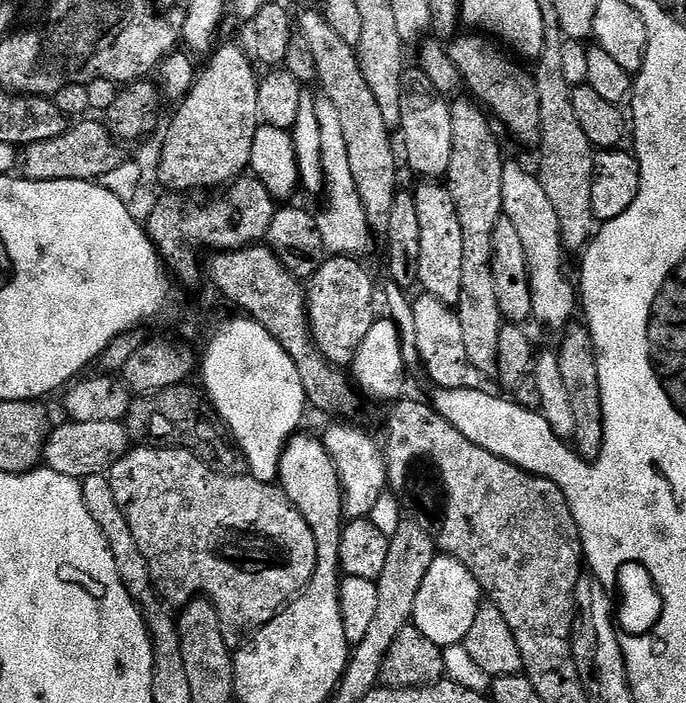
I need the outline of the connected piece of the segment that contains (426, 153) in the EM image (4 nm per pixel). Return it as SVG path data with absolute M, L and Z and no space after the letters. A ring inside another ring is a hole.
M405 67L404 77L402 78L402 98L400 99L400 126L398 135L404 139L404 156L408 159L409 170L417 172L420 178L427 178L429 181L436 182L448 175L450 149L454 146L454 137L452 137L450 127L451 113L452 110L449 101L434 90L430 78L426 78L426 74L421 72L419 67Z

